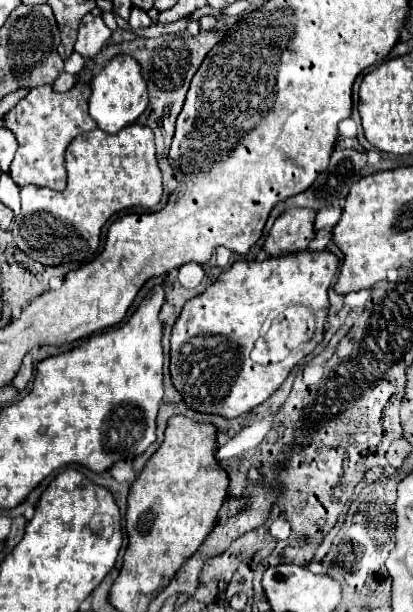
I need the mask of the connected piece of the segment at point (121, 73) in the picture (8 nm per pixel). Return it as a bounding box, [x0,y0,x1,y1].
[88,55,148,133]

